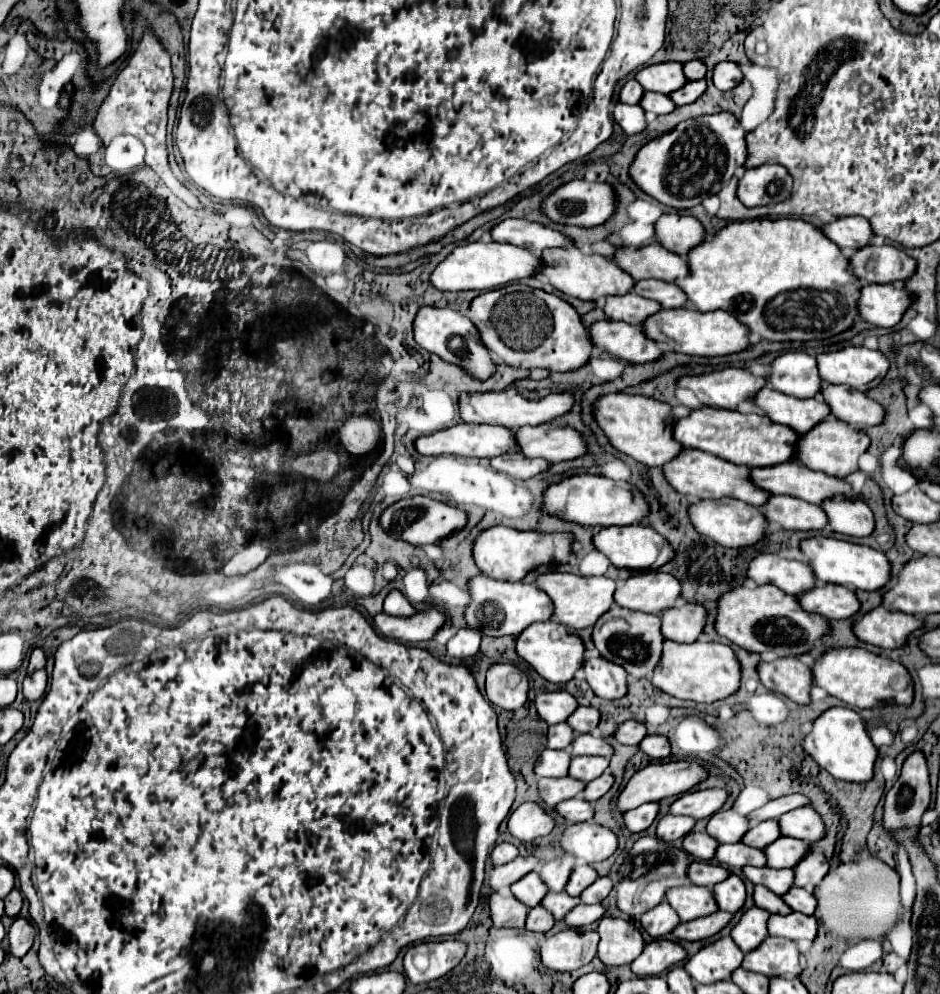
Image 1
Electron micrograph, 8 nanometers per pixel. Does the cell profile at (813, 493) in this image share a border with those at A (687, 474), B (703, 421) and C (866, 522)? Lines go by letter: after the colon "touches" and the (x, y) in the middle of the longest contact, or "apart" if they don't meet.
A: touches (754, 485)
B: touches (770, 465)
C: touches (826, 498)

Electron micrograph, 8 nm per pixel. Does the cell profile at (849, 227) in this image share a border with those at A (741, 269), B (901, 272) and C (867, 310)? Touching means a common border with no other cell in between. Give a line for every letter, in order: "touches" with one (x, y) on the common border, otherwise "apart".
A: touches (831, 240)
B: touches (861, 246)
C: apart

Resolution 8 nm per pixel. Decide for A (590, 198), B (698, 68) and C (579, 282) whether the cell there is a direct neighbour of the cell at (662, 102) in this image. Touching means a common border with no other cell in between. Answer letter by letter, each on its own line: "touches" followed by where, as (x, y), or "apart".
A: apart
B: apart
C: apart

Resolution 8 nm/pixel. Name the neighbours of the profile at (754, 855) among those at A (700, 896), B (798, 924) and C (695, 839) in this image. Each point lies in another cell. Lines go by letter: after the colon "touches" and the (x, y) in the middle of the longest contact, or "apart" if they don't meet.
A: apart
B: apart
C: touches (714, 852)

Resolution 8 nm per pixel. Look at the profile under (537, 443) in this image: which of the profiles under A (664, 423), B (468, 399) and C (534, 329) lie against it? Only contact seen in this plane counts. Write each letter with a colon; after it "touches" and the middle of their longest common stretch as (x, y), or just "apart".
A: apart
B: touches (531, 424)
C: apart

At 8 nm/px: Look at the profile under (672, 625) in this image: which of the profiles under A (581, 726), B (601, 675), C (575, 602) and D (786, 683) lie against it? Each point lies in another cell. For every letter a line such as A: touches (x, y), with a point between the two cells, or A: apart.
A: apart
B: apart
C: apart
D: apart

